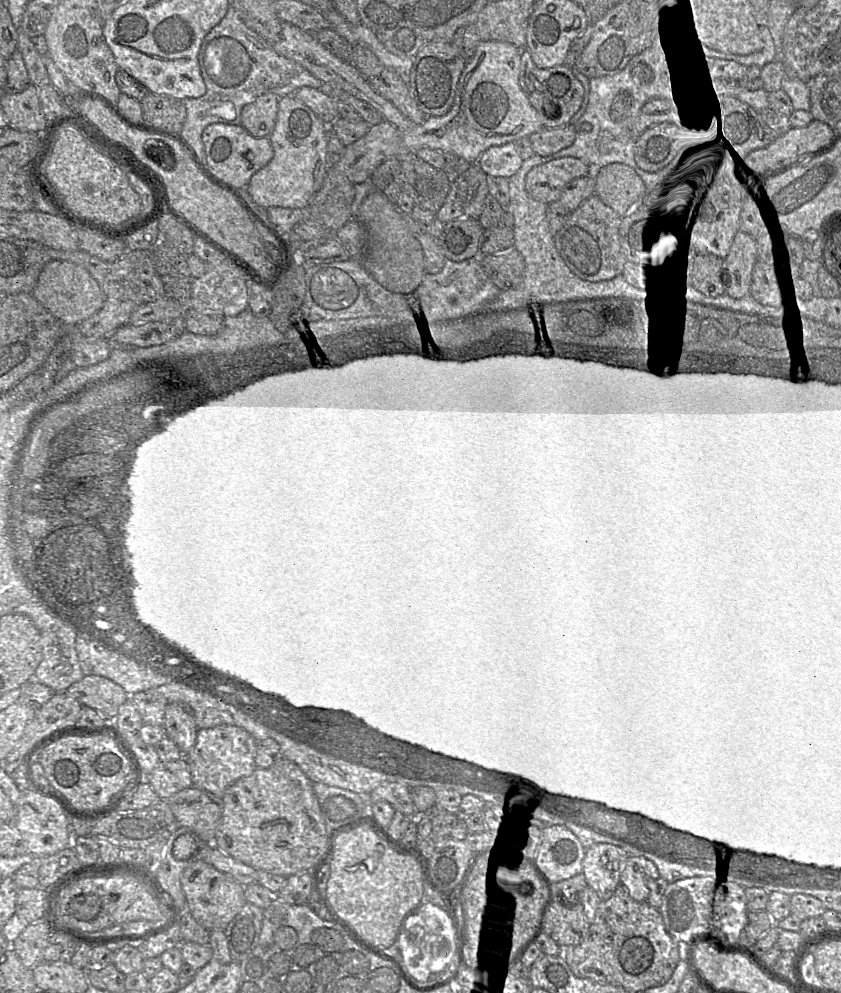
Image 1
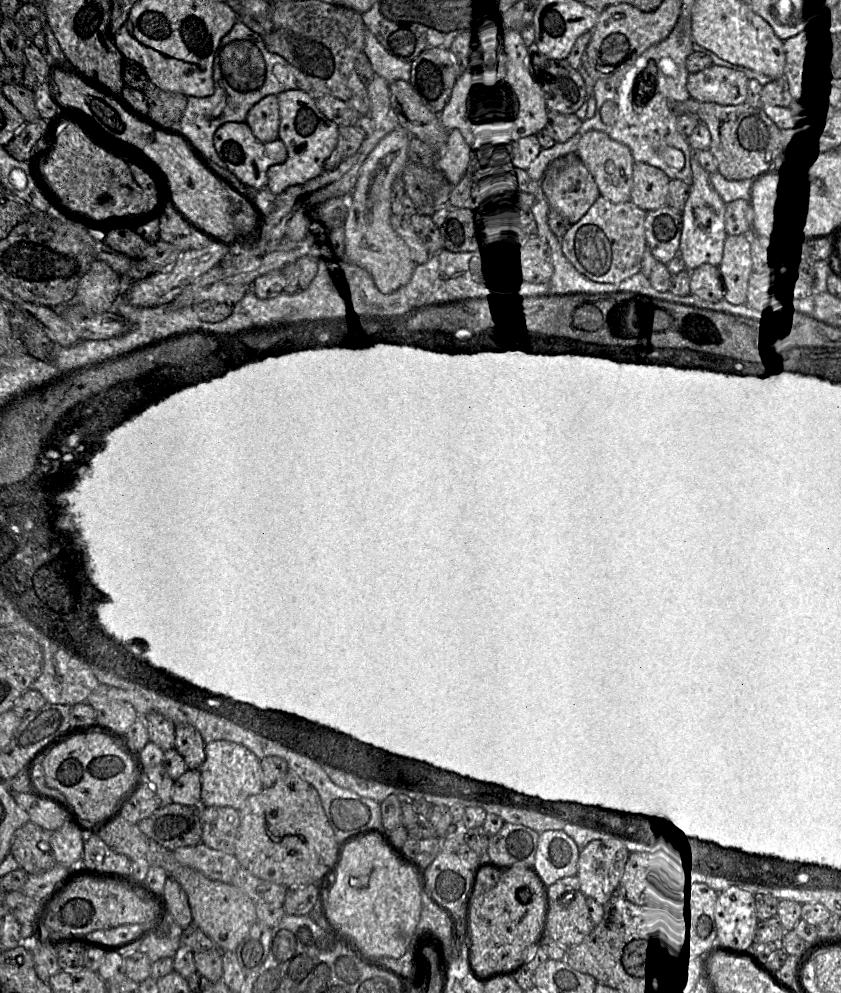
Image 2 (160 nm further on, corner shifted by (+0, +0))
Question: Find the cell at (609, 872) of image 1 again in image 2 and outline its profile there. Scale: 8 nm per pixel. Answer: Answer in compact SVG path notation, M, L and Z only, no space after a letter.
M616 839L593 840L579 852L577 873L579 886L587 898L592 898L605 905L612 893L619 889L620 880L624 871L629 852L624 845Z

